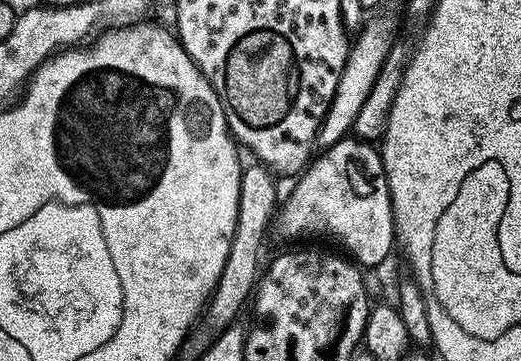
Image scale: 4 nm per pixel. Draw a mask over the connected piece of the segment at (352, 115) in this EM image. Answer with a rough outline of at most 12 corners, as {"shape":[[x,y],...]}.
{"shape":[[366,22],[316,146],[350,138],[399,35]]}

